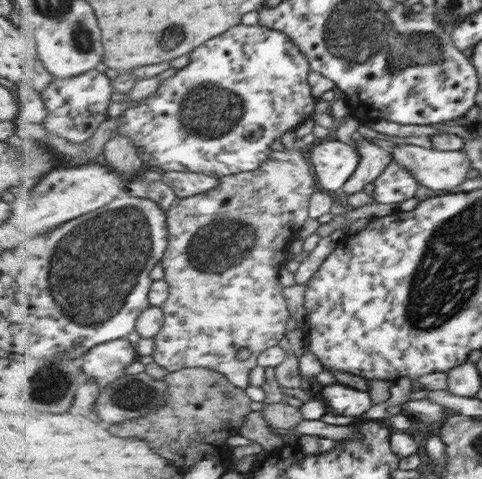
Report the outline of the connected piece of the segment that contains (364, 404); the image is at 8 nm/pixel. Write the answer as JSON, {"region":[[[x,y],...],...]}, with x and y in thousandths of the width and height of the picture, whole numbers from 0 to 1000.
{"region":[[[695,800],[672,810],[656,810],[654,818],[680,841],[695,864],[737,871],[737,879],[757,879],[749,866],[766,858],[774,846],[766,820],[728,812],[714,802]]]}

